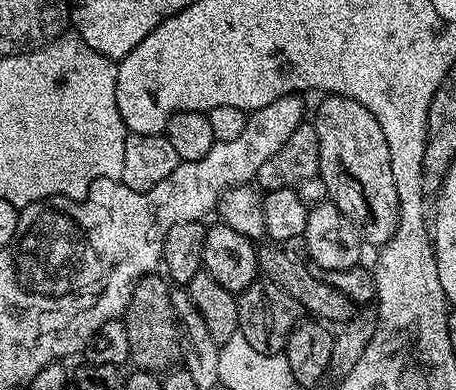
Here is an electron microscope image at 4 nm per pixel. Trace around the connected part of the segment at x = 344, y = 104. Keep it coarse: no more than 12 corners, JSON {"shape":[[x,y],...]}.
{"shape":[[333,94],[313,117],[318,175],[372,248],[397,228],[381,124]]}

